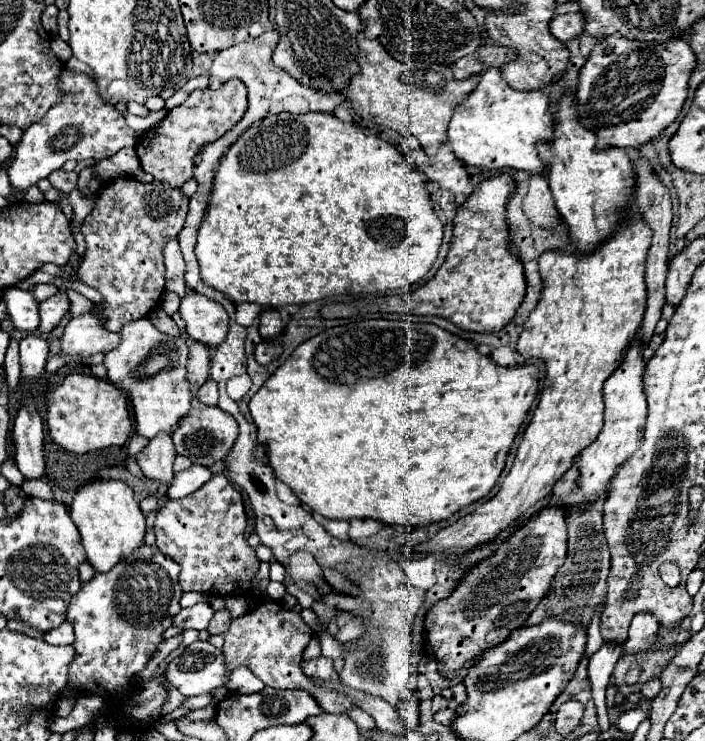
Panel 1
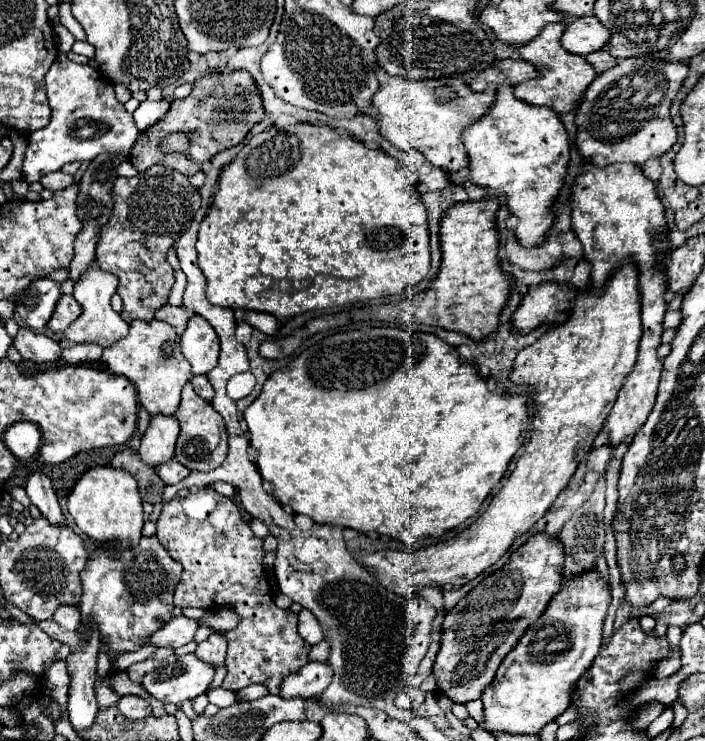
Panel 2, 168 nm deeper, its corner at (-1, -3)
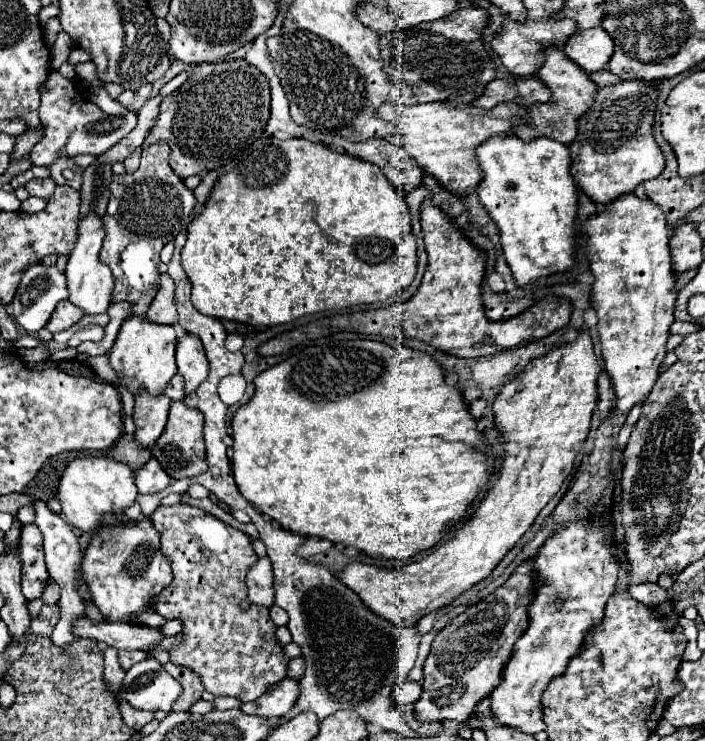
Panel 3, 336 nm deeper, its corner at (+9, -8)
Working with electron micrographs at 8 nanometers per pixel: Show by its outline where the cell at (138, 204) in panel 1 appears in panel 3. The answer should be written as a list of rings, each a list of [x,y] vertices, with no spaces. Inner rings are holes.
[[[162,141],[144,147],[142,149],[142,163],[136,169],[136,173],[124,173],[124,175],[114,175],[112,185],[110,185],[110,203],[108,211],[104,215],[104,229],[106,229],[106,239],[100,251],[100,259],[112,269],[114,275],[114,299],[130,301],[132,305],[132,315],[146,315],[146,309],[150,307],[150,301],[156,297],[158,291],[158,263],[160,263],[160,251],[162,247],[172,241],[180,229],[190,221],[190,211],[196,205],[194,193],[184,185],[182,179],[178,179],[172,173],[172,167],[168,165],[168,153],[170,147]]]

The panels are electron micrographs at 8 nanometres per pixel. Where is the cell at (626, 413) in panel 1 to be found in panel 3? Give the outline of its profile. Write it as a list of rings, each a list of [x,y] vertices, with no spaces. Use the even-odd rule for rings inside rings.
[[[630,193],[600,209],[602,211],[590,217],[586,223],[588,259],[590,269],[596,277],[592,287],[592,307],[598,313],[596,329],[602,343],[602,355],[618,399],[618,407],[614,411],[628,413],[640,399],[644,399],[652,391],[658,379],[658,367],[664,361],[664,355],[668,353],[666,341],[670,335],[670,325],[674,323],[678,277],[672,267],[672,255],[668,249],[668,223],[658,205],[654,205],[650,199],[640,199],[634,193]]]

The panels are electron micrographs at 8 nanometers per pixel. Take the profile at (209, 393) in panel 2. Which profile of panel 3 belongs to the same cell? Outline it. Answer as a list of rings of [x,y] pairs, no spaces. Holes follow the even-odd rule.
[[[176,373],[172,379],[170,379],[170,383],[166,385],[166,389],[164,389],[164,395],[168,395],[172,401],[182,401],[184,399],[184,379]]]

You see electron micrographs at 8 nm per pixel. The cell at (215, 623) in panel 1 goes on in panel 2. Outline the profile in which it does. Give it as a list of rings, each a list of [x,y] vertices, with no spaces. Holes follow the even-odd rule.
[[[214,630],[204,642],[198,644],[196,656],[200,656],[200,660],[208,660],[216,668],[216,666],[220,666],[224,662],[226,648],[228,648],[228,642],[226,642],[224,632]]]

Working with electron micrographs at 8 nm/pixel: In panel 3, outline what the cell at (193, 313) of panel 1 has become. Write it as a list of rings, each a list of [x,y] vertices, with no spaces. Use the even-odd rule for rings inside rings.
[[[188,333],[180,337],[178,349],[176,349],[176,365],[178,365],[178,373],[186,381],[184,385],[186,395],[194,393],[198,385],[208,377],[208,361],[202,349],[202,341],[198,341],[196,337],[190,337]]]

